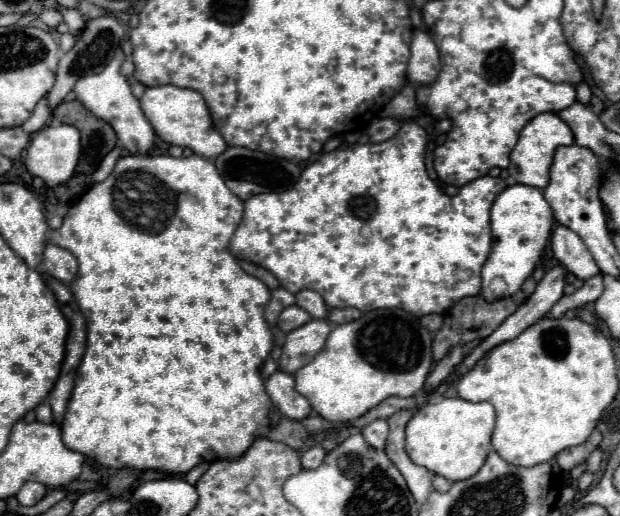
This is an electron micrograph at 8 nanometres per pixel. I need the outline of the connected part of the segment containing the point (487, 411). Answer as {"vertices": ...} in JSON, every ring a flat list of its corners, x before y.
{"vertices":[[444,398,436,404,424,404,406,426,406,452,414,464,444,476,450,482,474,476,488,452,496,412,488,402,466,402,462,398]]}

